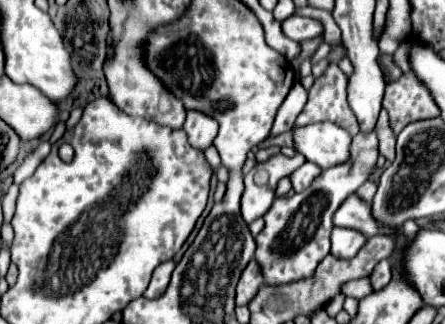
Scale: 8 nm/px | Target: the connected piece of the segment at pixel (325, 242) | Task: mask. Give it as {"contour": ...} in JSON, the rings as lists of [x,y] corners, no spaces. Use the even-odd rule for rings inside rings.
{"contour":[[[376,131],[354,135],[350,147],[352,159],[346,165],[336,165],[324,169],[314,183],[302,191],[284,197],[276,197],[272,207],[264,215],[264,229],[256,235],[256,261],[262,269],[266,285],[288,285],[294,281],[302,281],[304,277],[312,277],[316,265],[330,253],[330,233],[332,233],[332,217],[338,211],[338,205],[346,201],[346,197],[354,195],[362,183],[368,181],[372,167],[378,159],[378,139]]]}

